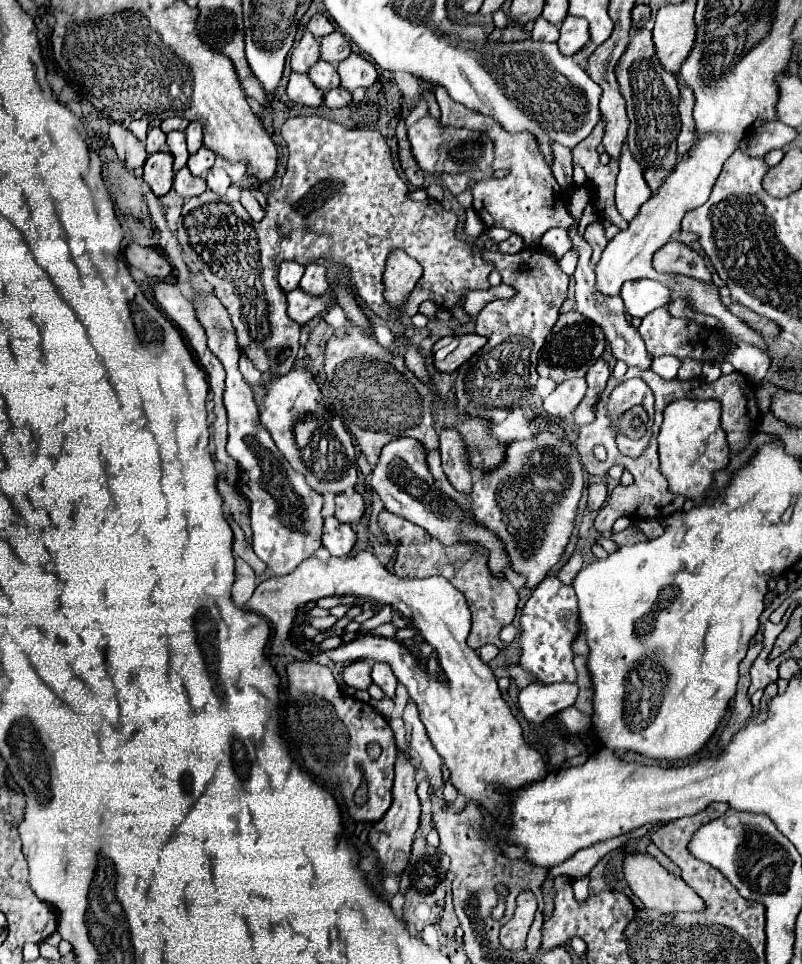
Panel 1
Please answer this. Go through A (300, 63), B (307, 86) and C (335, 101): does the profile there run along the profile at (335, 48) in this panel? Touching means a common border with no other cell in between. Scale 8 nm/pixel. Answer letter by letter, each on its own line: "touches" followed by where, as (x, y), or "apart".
A: touches (319, 48)
B: apart
C: apart

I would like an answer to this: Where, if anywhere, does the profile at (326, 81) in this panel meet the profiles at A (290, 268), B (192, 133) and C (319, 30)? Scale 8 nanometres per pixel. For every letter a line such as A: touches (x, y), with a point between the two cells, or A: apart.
A: apart
B: apart
C: apart

